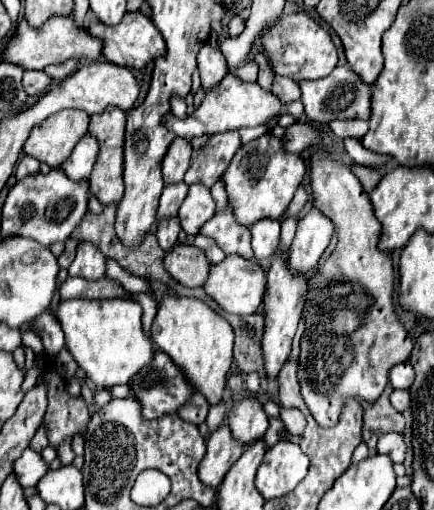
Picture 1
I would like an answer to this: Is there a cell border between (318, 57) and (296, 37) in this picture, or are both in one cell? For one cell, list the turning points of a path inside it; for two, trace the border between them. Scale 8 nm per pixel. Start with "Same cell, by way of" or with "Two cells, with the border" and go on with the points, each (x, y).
Same cell, by way of (310, 44)

